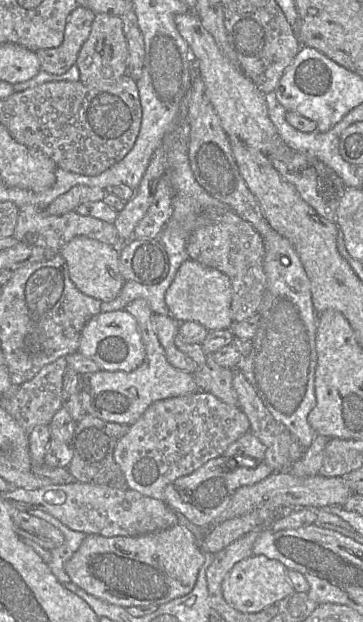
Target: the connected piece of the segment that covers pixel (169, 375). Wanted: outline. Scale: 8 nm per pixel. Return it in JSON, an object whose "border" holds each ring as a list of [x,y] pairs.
{"border":[[[136,299],[126,308],[137,321],[145,347],[142,364],[131,372],[99,370],[81,375],[80,400],[84,413],[96,416],[104,421],[131,425],[135,423],[154,402],[182,396],[199,390],[193,374],[173,367],[167,360],[153,328],[153,311],[145,299]]]}

